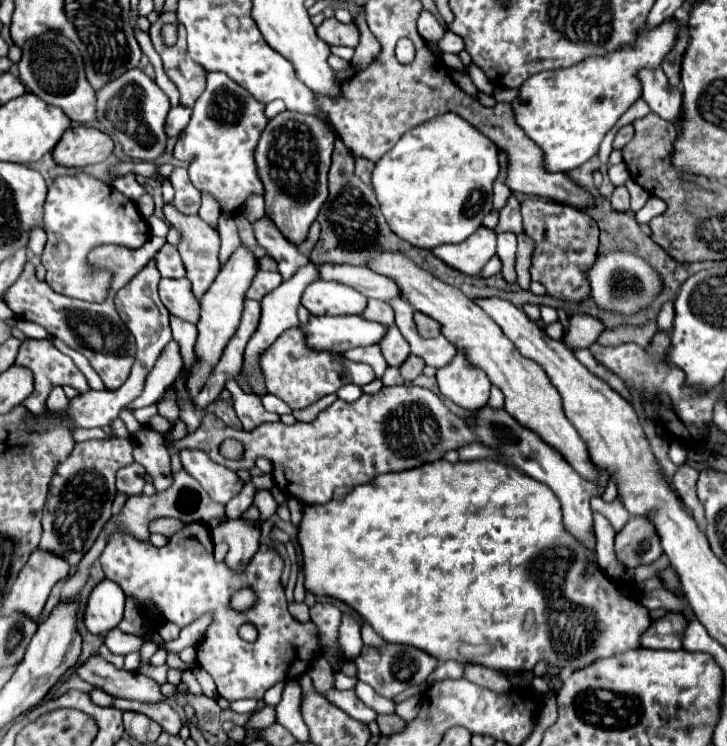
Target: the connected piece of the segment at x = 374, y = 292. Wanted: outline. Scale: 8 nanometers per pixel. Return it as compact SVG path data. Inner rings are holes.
M331 262L317 264L317 266L319 266L319 280L351 286L367 298L379 298L379 300L401 298L399 288L395 286L395 282L391 282L391 278L373 274L367 266L331 264Z

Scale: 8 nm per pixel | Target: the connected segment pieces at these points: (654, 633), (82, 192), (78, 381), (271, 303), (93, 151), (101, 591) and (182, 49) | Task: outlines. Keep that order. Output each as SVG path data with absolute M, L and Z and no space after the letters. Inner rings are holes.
M667 612L663 618L653 620L651 626L643 632L641 648L679 650L683 630L685 630L685 618L677 612Z
M87 174L59 176L53 180L47 190L47 202L43 204L43 222L47 230L47 244L43 250L47 284L63 296L87 302L103 302L111 282L107 272L93 272L87 266L87 254L95 244L137 248L149 238L149 226L135 202L117 192L111 184L99 182Z
M23 340L21 342L21 348L19 348L19 354L17 354L15 362L29 368L33 372L33 382L35 382L35 390L29 398L23 400L23 406L31 412L43 412L47 406L45 406L45 400L51 392L53 386L73 386L75 390L79 392L87 392L87 380L83 378L83 374L77 370L77 366L71 362L71 358L67 358L65 354L61 354L49 340Z
M309 262L307 266L299 268L299 272L297 272L289 282L283 282L279 288L275 288L273 292L269 292L269 294L261 300L261 304L263 304L261 322L259 322L257 332L251 336L251 340L249 340L249 344L247 344L247 350L245 350L245 362L243 362L243 370L245 370L243 378L251 382L253 390L255 390L259 396L265 394L263 376L261 376L261 372L259 372L259 364L257 364L257 362L259 362L259 356L261 356L263 350L267 350L267 348L269 348L269 346L271 346L271 344L273 344L273 342L275 342L285 330L299 326L297 308L299 308L299 302L301 302L301 294L303 294L303 290L305 290L311 282L315 282L315 280L317 280L317 268L315 268L313 262Z
M93 126L69 128L53 148L53 160L67 168L83 168L103 162L113 152L113 140Z
M103 578L89 594L83 622L91 634L105 634L115 628L123 618L125 608L125 594L115 582Z
M163 12L157 18L157 22L151 26L149 34L151 34L153 48L157 50L157 54L163 60L165 74L169 76L169 80L177 86L177 90L181 94L179 104L187 106L187 108L193 108L195 100L203 92L207 72L199 64L195 64L191 60L191 56L187 54L187 38L185 38L185 28L181 24L177 24L177 42L173 46L167 46L163 42L161 28L165 24L173 24L173 22L177 22L175 14L173 12Z

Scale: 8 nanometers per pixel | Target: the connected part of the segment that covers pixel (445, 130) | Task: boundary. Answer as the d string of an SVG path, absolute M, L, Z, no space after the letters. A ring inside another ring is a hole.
M443 114L407 132L379 162L371 174L371 188L389 228L415 248L431 250L439 244L457 244L469 238L491 212L493 182L499 174L497 146L457 114Z

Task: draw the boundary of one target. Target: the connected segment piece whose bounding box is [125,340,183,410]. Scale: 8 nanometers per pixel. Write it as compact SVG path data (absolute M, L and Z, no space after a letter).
M171 340L157 358L151 374L147 374L147 384L143 388L143 394L139 394L139 398L129 402L125 408L137 410L137 408L155 404L159 400L159 396L163 396L167 386L177 378L181 368L183 368L183 358L179 352L179 344L175 340Z

